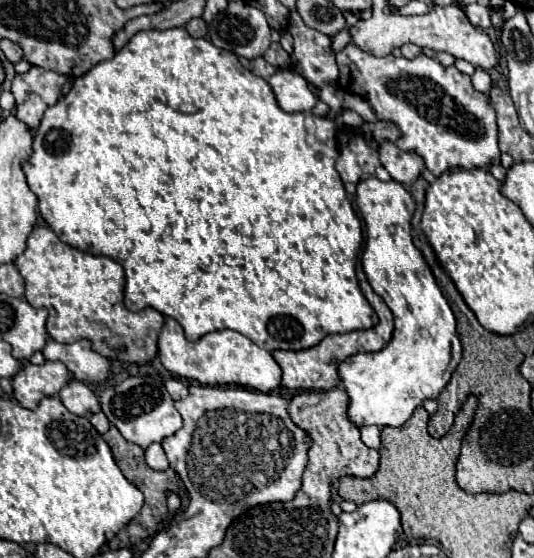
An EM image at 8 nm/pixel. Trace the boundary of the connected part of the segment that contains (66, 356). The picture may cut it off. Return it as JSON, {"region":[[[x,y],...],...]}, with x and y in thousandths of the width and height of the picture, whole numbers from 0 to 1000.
{"region":[[[88,609],[81,624],[81,638],[88,645],[118,649],[140,677],[155,685],[193,685],[204,677],[204,649],[170,627],[167,609],[144,609],[137,616],[110,616],[103,609]]]}

